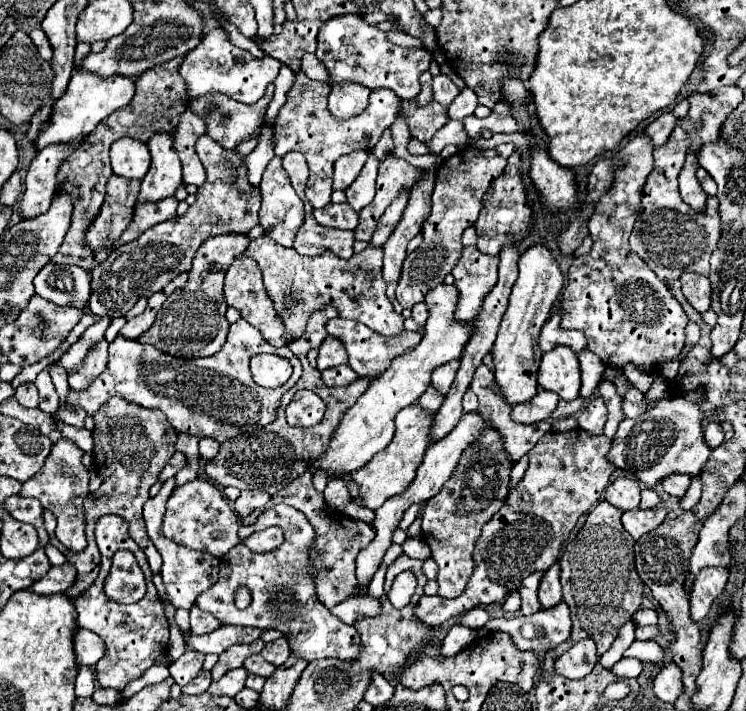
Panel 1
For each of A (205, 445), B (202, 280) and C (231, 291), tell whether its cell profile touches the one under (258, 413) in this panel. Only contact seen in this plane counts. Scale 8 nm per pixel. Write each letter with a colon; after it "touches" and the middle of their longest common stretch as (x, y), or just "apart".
A: touches (211, 438)
B: touches (181, 357)
C: touches (252, 325)

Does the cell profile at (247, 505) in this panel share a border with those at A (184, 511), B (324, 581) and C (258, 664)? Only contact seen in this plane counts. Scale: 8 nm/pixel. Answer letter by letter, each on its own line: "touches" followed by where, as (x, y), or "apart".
A: touches (235, 511)
B: touches (257, 508)
C: apart

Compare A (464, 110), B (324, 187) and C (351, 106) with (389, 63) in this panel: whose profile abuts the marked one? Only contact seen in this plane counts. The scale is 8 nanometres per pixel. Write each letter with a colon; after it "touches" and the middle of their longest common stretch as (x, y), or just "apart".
A: apart
B: touches (390, 89)
C: touches (354, 83)

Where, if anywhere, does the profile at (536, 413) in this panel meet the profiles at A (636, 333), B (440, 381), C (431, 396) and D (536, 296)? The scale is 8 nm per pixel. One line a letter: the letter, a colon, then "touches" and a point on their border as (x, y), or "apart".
A: apart
B: apart
C: apart
D: touches (528, 400)

